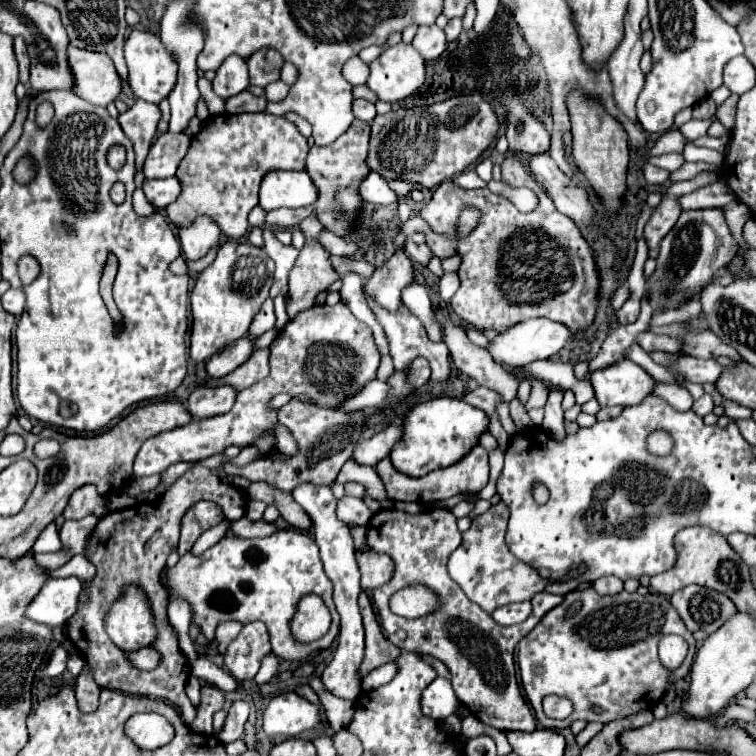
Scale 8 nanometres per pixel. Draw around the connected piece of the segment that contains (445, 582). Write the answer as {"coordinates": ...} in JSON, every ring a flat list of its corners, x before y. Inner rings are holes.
{"coordinates":[[383,508,375,512,367,526,367,546,375,552,387,554,395,564,391,580,379,588,373,588,371,594,373,606,379,616,379,624,397,648,429,654,445,662,451,672,451,684,457,698,481,722,503,732,531,732,535,728,535,718,517,686,513,652,519,640,525,638,539,624,539,620,549,610,553,610,553,606,559,606,563,602,563,596,549,592,533,596,531,616,515,626,501,626,493,622,493,618,479,606,477,614,473,614,473,602,465,598,461,586,457,586,457,582,453,582,447,574,449,554,459,544,461,532,457,528,457,518,445,508,433,508,419,514,409,514,397,508],[419,582,423,586,429,586,439,596,441,606,435,612,419,618,403,618,393,614,389,608,389,598,401,588,415,586]]}

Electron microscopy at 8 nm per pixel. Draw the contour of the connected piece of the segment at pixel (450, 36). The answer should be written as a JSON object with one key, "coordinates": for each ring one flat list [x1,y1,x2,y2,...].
{"coordinates":[[452,18,448,21,445,27,445,34,447,34,447,41,453,42,459,37,460,32,463,29,462,18]]}

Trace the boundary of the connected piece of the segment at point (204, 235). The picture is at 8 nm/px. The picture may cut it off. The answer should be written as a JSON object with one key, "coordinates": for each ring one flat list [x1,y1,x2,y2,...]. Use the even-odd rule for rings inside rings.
{"coordinates":[[197,218,189,228,179,230,181,248,187,260,199,260,209,248,219,244,221,230,211,218]]}

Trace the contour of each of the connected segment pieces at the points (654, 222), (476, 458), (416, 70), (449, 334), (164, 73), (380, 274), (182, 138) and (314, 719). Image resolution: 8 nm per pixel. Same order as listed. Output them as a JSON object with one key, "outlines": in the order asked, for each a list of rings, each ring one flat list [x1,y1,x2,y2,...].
{"outlines":[[[701,172,697,174,697,178,693,180,685,180,685,182,675,182,669,186,667,194,663,196,663,202,655,208,655,212,651,214,649,222,645,224,645,242,649,248,657,248,659,242,663,240,663,236,673,228,673,224,677,222,681,208,677,204,677,198,681,194,689,194,693,190,699,190,701,186,707,186,709,182,717,182,717,172]],[[477,446,461,462,457,462,445,470,433,470,431,474,425,474,421,478,413,478,413,476,399,472,395,466,391,466,389,458,385,458,377,464,377,474,381,476,391,500,407,500,407,502,421,502,421,504,423,502,437,502,437,500,447,500,447,498,451,498,459,492,465,492,465,490,481,490,489,480,487,458,489,458,487,450]],[[411,44,387,46,383,54,369,64,371,74,367,86,379,96,383,102,399,102,407,96,415,94,425,78,425,60]],[[437,312,435,318,439,326,445,328,443,342,447,344,455,366,467,376,471,376,479,386,489,386,491,390,497,390,505,402,511,402,517,394,519,382,513,380,503,370,503,366,497,366,497,362,493,362,491,354,485,348,471,344,467,334,457,324,443,318,441,312]],[[133,30,129,34,129,38,125,40,125,60,127,60,127,84,131,88,131,92,147,102,159,104,163,98,167,98,167,94,171,92,175,80,177,80,177,64,171,58,171,54,165,50,165,44,161,42,159,34,151,34,151,32,143,32,143,30]],[[395,232,393,242,397,244,395,256,391,256,371,274,371,278,365,280,363,292,371,296,379,306,395,314,401,306,401,292,415,282,415,274,413,264,403,250,405,236,401,232]],[[161,134,149,148,143,172,147,178,169,178,175,176,175,170,181,158,187,154,191,138,187,134]],[[283,692,267,704,263,712,263,730,267,736,297,736,321,722,319,708,295,692]]]}

